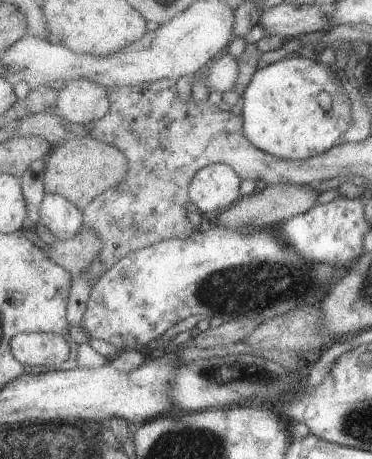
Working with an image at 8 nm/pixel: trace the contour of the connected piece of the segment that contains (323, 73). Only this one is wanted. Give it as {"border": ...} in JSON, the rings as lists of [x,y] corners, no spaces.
{"border":[[[305,57],[283,58],[260,68],[241,97],[245,134],[267,154],[303,160],[324,153],[350,127],[350,100],[336,71]]]}

